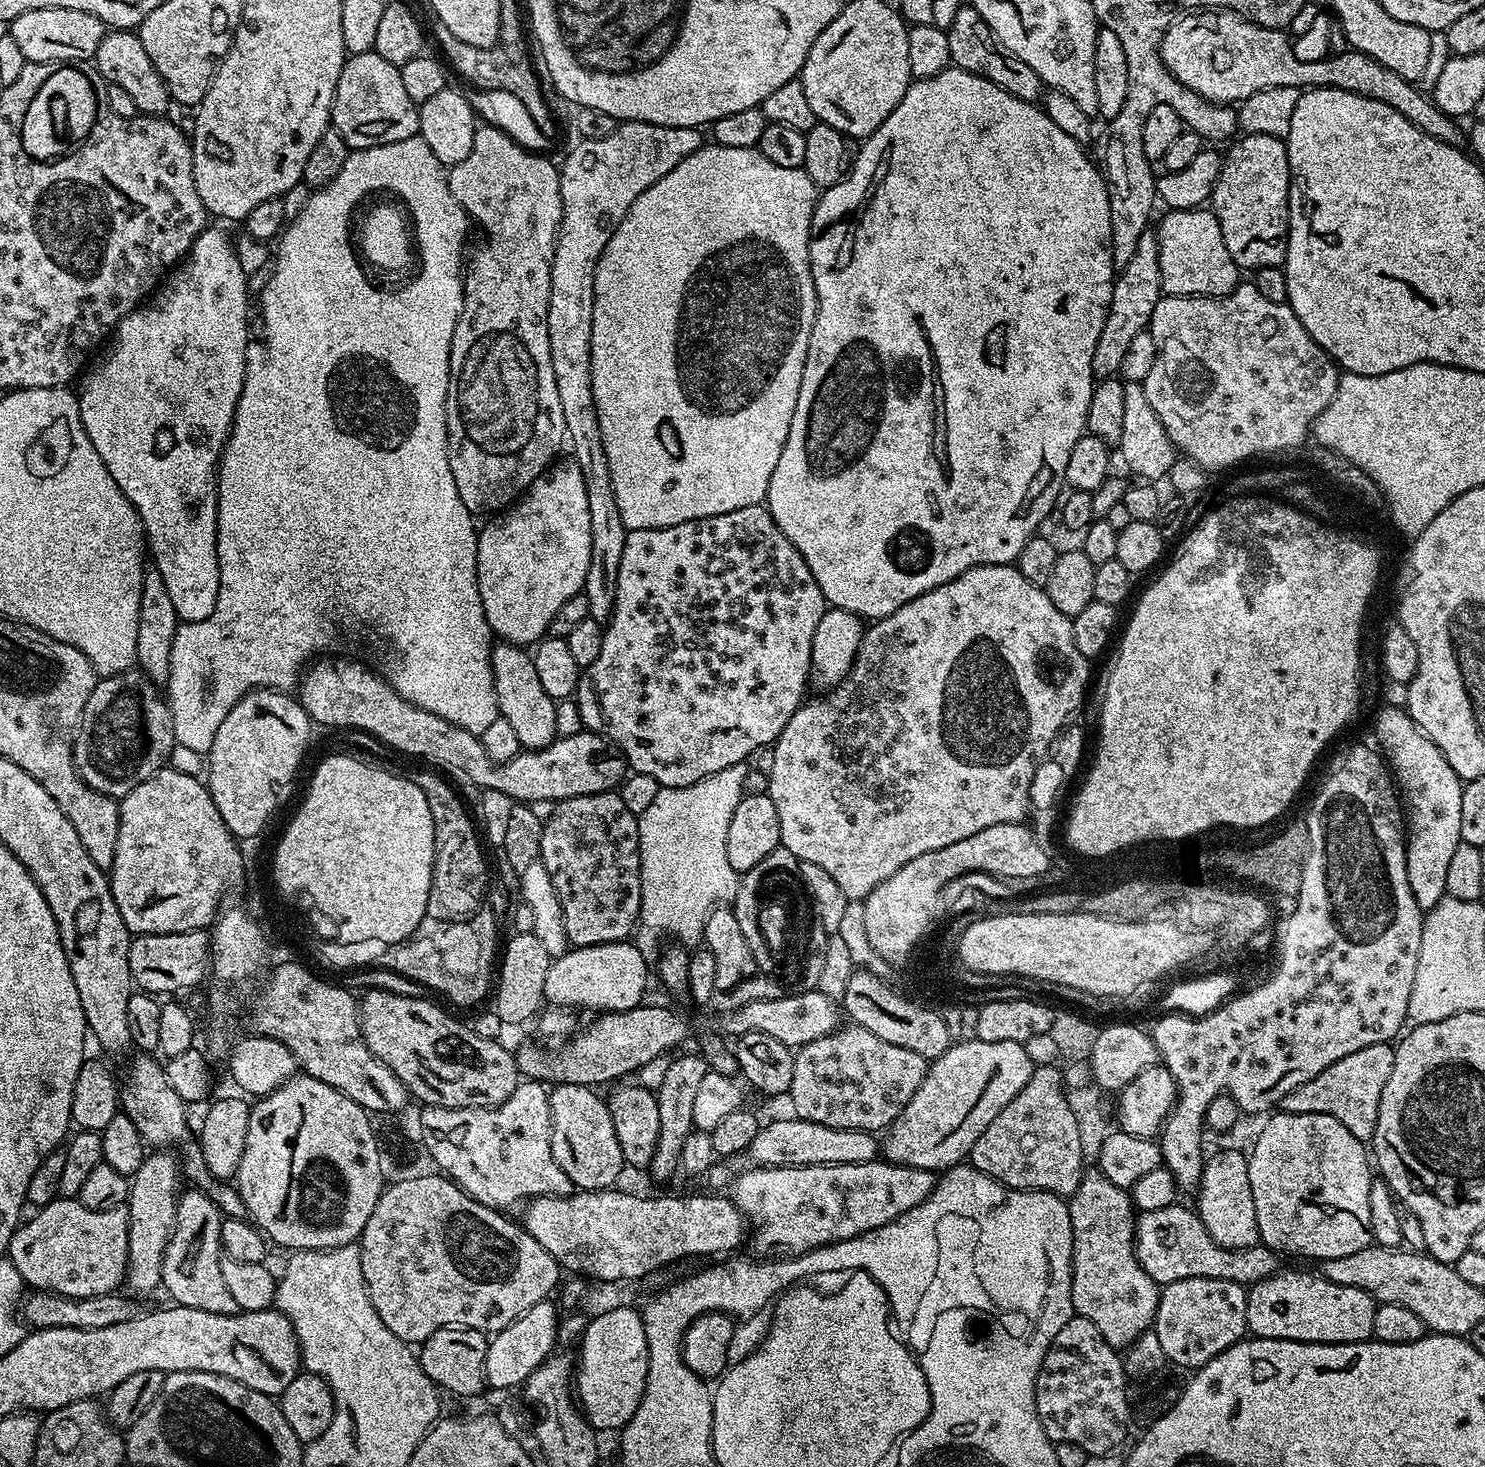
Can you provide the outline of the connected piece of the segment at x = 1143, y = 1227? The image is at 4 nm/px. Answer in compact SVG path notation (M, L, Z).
M1177 1202L1162 1210L1140 1212L1136 1218L1136 1257L1142 1270L1156 1284L1163 1286L1186 1278L1214 1278L1251 1286L1281 1271L1281 1257L1265 1244L1227 1248L1214 1242L1199 1215L1182 1204Z

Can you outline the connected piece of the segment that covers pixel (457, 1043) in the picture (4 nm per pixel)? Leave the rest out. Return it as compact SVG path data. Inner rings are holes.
M372 988L363 997L358 1000L360 1010L360 1029L362 1030L362 1038L366 1042L366 1046L370 1046L370 1054L374 1054L386 1066L390 1066L390 1070L394 1070L394 1074L400 1081L404 1083L404 1087L408 1089L413 1097L416 1096L424 1106L434 1108L497 1108L502 1102L506 1102L506 1098L510 1098L510 1094L514 1094L514 1090L519 1086L522 1079L518 1066L516 1065L516 1057L511 1051L500 1045L499 1039L487 1040L479 1036L474 1029L467 1023L464 1024L460 1020L455 1020L448 1012L443 1012L436 1004L431 1004L428 1000L419 1000L416 996L403 996L400 992L387 992L384 988Z

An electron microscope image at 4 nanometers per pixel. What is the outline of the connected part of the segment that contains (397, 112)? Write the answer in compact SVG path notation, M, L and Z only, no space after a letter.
M373 50L357 56L349 55L345 59L332 99L330 124L342 136L349 149L386 146L419 133L420 110L402 87L399 67L386 62L386 58Z

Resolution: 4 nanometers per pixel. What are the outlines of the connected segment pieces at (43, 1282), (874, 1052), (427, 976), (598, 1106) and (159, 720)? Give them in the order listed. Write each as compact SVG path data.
M55 1199L37 1216L32 1216L29 1220L27 1217L17 1227L8 1243L7 1259L12 1260L14 1266L18 1266L18 1274L22 1274L25 1285L32 1290L57 1292L74 1298L90 1298L117 1291L125 1283L128 1270L127 1207L114 1210L86 1210L86 1206L82 1206L79 1199Z
M849 1023L836 1031L795 1049L794 1082L790 1082L788 1096L792 1100L795 1119L814 1122L818 1126L830 1126L838 1130L862 1130L873 1134L883 1133L895 1122L898 1114L914 1098L914 1090L922 1086L922 1078L928 1072L929 1061L914 1050L882 1042L878 1034Z
M481 910L468 920L425 918L406 939L390 946L379 967L397 972L432 992L441 992L456 1004L476 1004L487 992L489 995L497 960L496 916Z
M558 1084L548 1093L554 1162L566 1170L566 1178L573 1186L586 1192L613 1187L620 1171L626 1168L608 1101L596 1092L599 1091L595 1087L586 1084Z
M139 670L119 672L113 676L97 679L90 698L80 715L80 727L76 729L76 740L72 743L74 766L78 774L94 790L113 798L122 798L134 790L146 778L169 763L168 755L177 747L174 738L174 722L168 709L168 701L161 689Z

